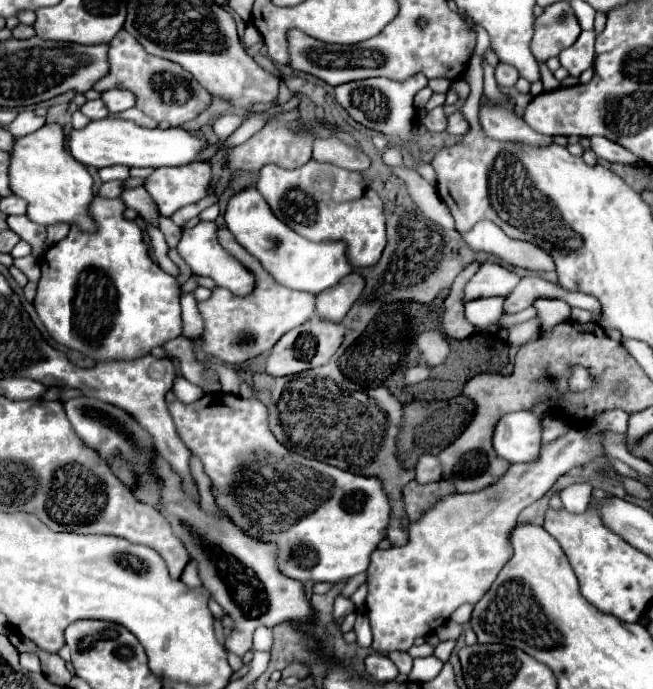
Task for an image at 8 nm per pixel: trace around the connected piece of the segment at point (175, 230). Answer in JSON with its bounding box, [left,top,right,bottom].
[160,216,182,248]

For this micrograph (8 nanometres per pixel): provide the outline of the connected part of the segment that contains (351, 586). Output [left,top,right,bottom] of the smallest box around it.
[341,573,366,597]

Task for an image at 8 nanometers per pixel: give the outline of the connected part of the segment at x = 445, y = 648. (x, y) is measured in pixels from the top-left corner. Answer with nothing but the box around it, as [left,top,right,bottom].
[434,640,456,662]

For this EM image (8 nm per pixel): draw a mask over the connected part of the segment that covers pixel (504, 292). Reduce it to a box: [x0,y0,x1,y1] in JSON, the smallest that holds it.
[466,262,520,300]

